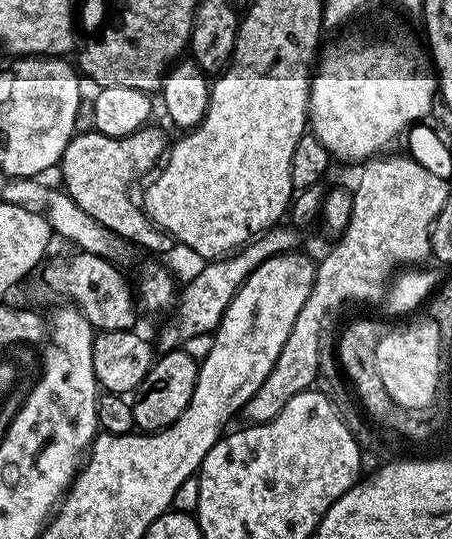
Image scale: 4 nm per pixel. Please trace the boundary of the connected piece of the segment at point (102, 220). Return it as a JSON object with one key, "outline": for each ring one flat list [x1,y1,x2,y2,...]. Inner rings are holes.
{"outline":[[144,125,136,132,119,138,104,136,93,128,87,129,87,134,75,133,68,148,64,148,60,171,62,170,61,185,64,190,88,216,92,216,92,219,127,243,135,242,136,245,143,246,146,250,155,250,158,256,162,256,174,246,174,239,166,231,158,229,142,211,135,195,134,198,130,195,130,185,141,174,149,175,167,153,166,134,154,125]]}

